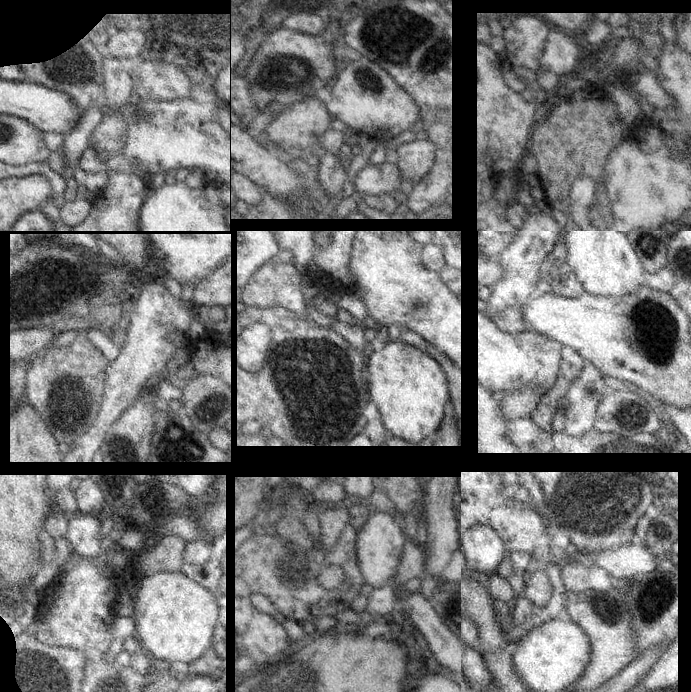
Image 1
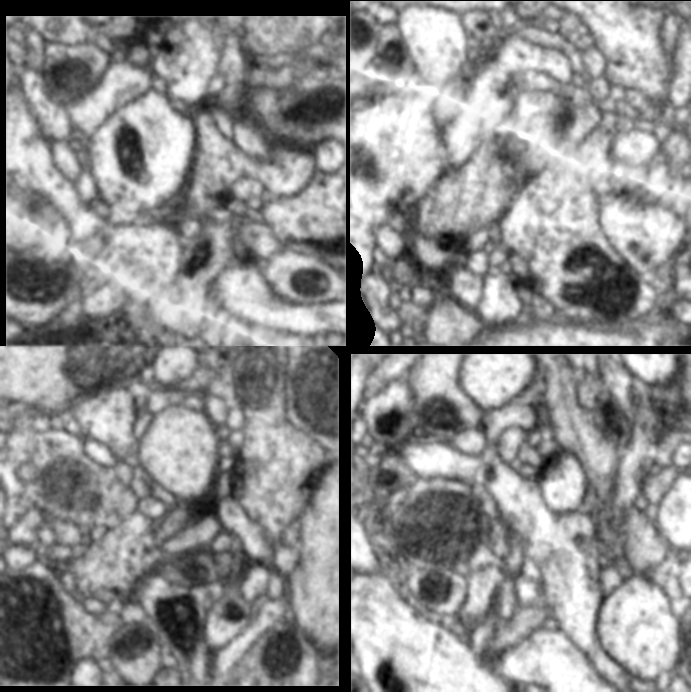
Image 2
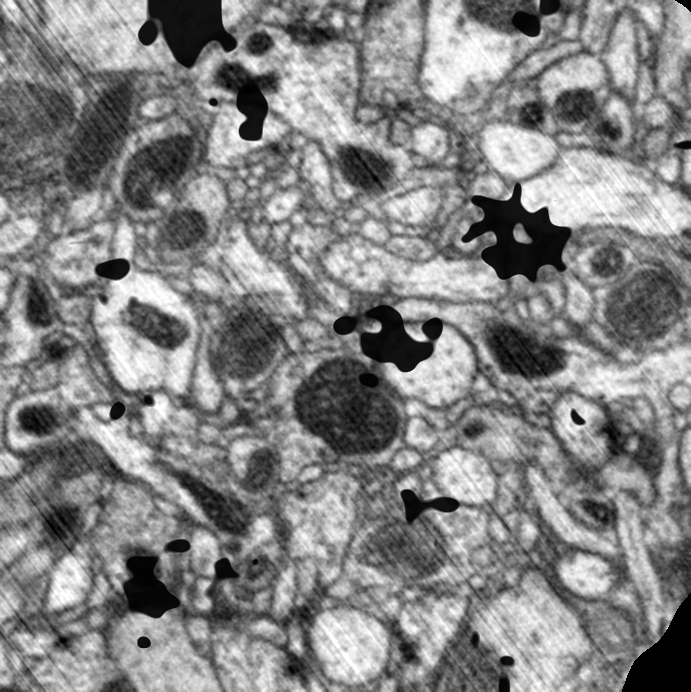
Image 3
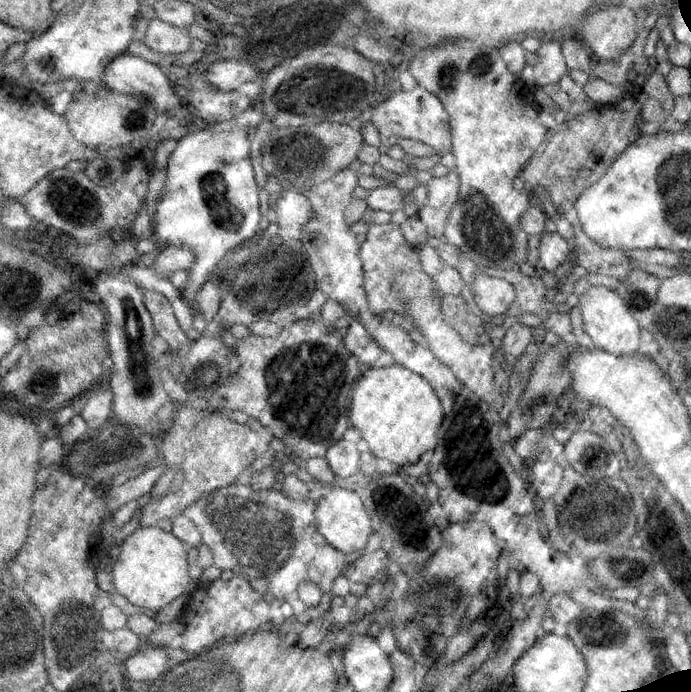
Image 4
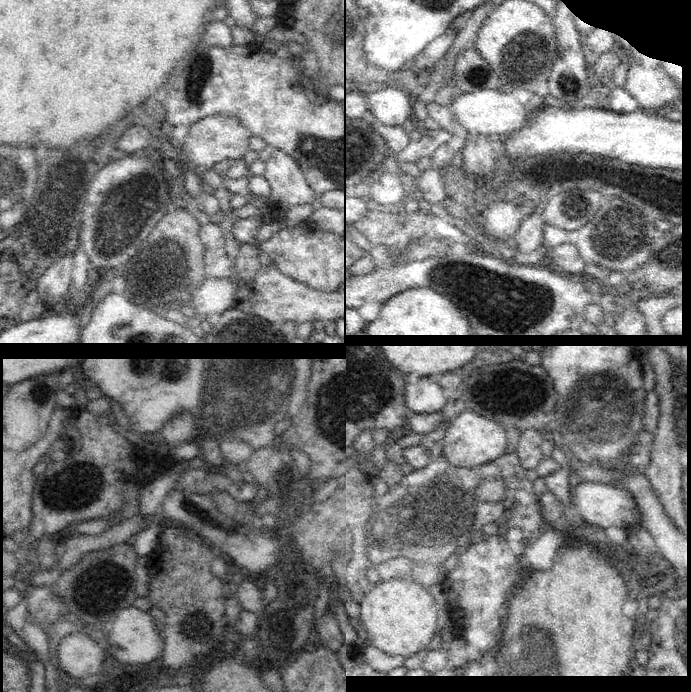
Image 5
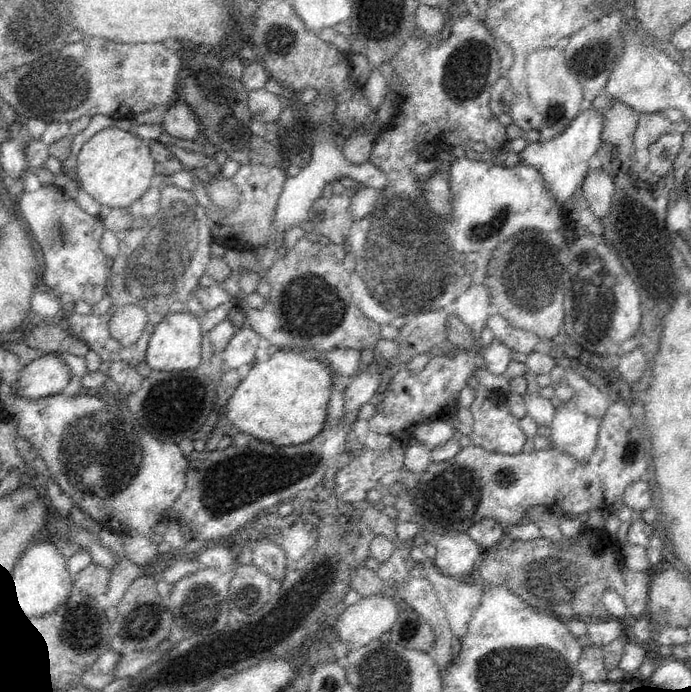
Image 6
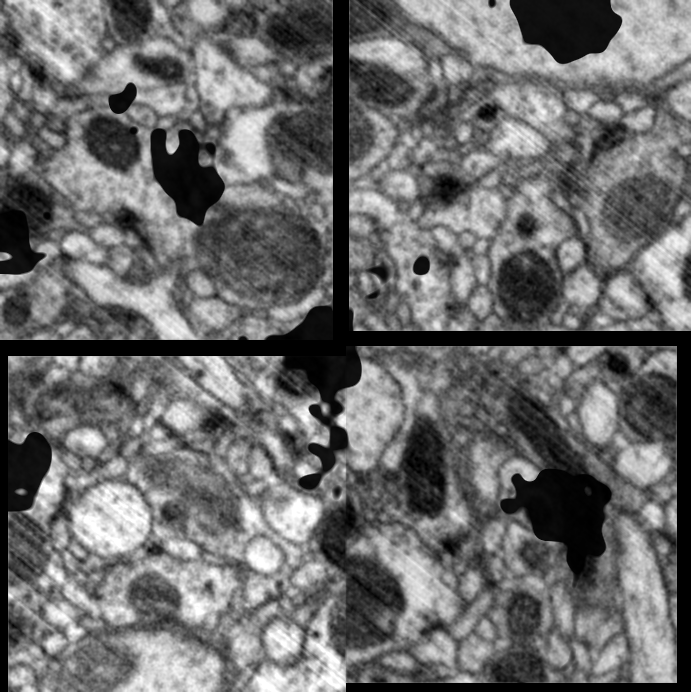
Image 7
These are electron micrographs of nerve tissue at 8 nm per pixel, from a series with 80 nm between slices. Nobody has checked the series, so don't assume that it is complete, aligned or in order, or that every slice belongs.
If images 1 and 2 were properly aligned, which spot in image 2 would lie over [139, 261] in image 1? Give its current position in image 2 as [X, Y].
[201, 126]

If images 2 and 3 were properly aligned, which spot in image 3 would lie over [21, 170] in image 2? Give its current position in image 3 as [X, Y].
[225, 242]

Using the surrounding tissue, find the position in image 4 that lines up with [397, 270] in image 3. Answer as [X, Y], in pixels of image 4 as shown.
[434, 324]

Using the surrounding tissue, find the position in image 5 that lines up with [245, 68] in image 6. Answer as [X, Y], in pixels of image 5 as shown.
[241, 634]

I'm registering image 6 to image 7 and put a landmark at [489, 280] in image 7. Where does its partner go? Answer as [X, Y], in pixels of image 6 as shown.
[437, 464]

